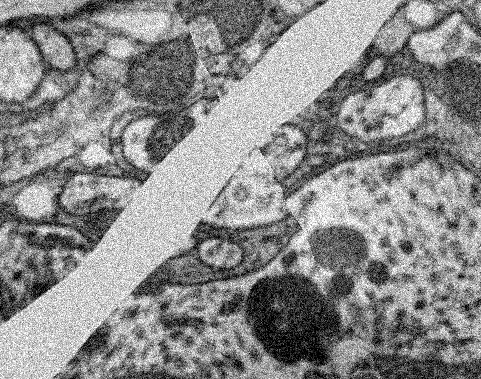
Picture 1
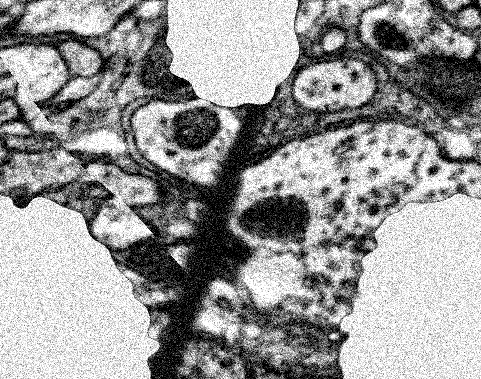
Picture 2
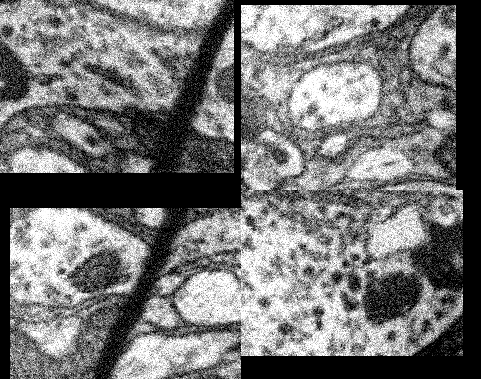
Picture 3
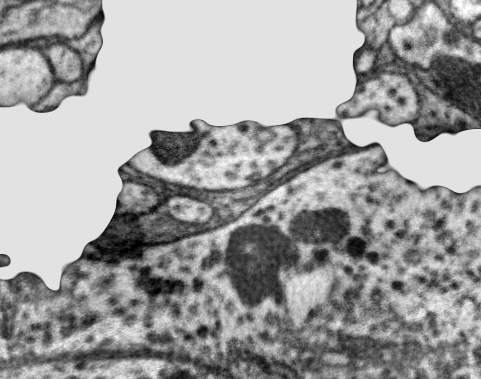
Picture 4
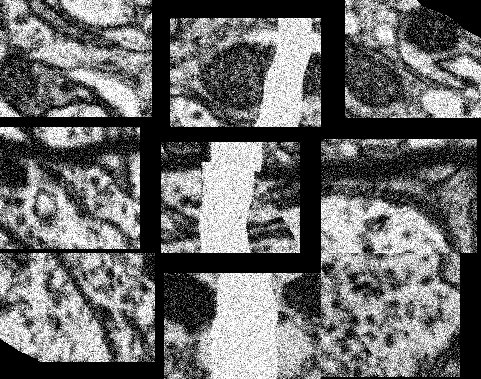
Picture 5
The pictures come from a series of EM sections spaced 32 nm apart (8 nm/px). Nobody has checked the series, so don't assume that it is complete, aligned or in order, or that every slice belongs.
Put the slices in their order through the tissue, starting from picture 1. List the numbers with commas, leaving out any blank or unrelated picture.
1, 4, 3, 2, 5

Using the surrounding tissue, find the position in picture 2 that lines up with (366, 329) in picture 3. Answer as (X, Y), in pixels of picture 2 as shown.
(310, 191)

